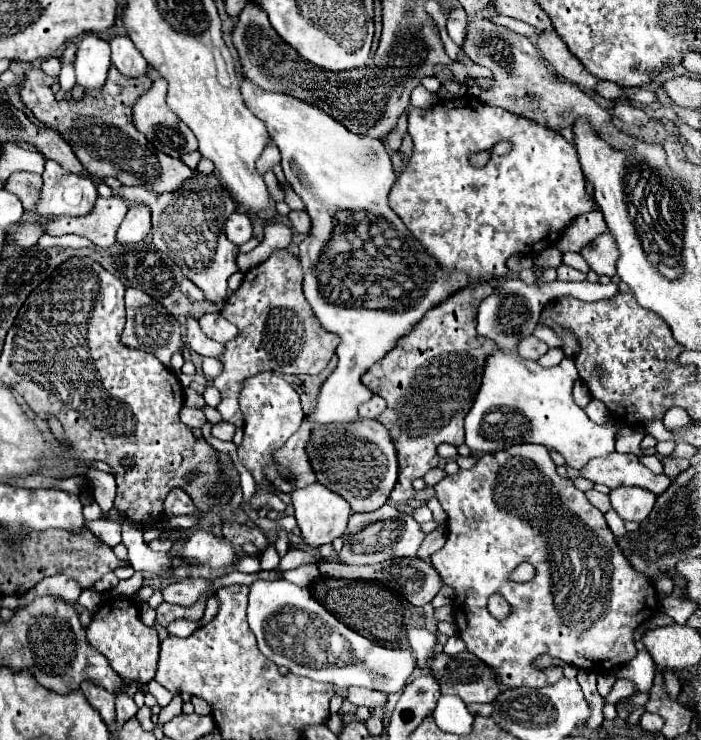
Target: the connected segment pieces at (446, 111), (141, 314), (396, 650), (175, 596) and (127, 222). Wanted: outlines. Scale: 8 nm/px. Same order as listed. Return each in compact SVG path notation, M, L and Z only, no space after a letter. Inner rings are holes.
M461 97L423 111L415 107L409 109L409 135L413 139L413 153L389 193L389 207L437 261L439 269L445 273L467 273L469 285L483 279L505 277L509 257L521 253L537 255L551 247L551 233L561 233L577 215L597 209L585 193L585 177L571 143L559 133L531 125L531 121L523 121L523 117L515 117L503 109L483 105L479 99ZM505 139L513 143L507 155L491 155L489 163L481 169L469 165L469 153L491 151L495 143Z
M127 289L125 293L125 305L127 305L127 325L121 335L121 341L127 347L143 349L149 353L155 353L159 361L169 367L169 359L175 351L181 349L183 345L183 335L181 335L181 325L179 321L153 297L143 293L141 289Z
M285 579L261 581L249 587L247 607L249 629L257 637L261 653L275 665L287 667L291 673L313 681L333 683L337 687L367 687L381 693L399 693L407 677L417 667L415 651L409 645L379 645L337 621L323 605L319 605L309 589Z
M203 577L181 579L181 581L175 581L175 583L169 583L161 593L163 593L163 599L167 603L191 607L211 589L211 585L213 583L209 579L203 579Z
M137 205L129 209L127 217L123 219L119 231L117 231L117 243L121 245L135 245L145 239L145 235L151 231L151 215L149 209L143 205Z

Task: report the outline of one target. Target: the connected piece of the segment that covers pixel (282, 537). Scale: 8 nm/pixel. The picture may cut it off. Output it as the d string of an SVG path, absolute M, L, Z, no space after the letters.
M277 529L277 541L275 541L277 553L283 557L289 551L289 533L285 529Z

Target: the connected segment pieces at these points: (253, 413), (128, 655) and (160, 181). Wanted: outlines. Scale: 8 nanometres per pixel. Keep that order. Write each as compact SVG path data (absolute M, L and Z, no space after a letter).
M263 371L263 373L257 373L257 375L249 377L243 383L243 393L241 393L239 403L241 403L241 411L245 415L245 427L243 427L245 429L245 437L243 437L241 447L237 447L237 457L239 457L241 465L255 479L255 493L249 499L249 507L253 511L261 511L261 509L283 511L283 501L273 493L271 483L269 483L269 479L265 475L265 467L273 465L283 481L287 481L287 477L291 475L291 471L287 467L279 465L273 455L301 427L301 421L303 421L305 413L301 409L299 395L279 373L275 373L275 371Z
M111 601L101 607L87 627L87 641L107 657L113 671L125 681L137 681L147 685L155 677L159 639L155 627L145 627L139 617L139 609L131 601Z
M111 67L103 89L99 89L99 93L85 93L81 101L57 101L53 97L51 85L53 79L41 69L27 71L27 81L21 85L21 101L41 123L59 129L59 133L67 137L77 159L91 175L115 177L121 185L149 187L157 195L177 191L187 179L195 175L195 171L189 169L181 159L159 153L133 125L131 109L135 101L151 87L151 79L147 75L129 79Z

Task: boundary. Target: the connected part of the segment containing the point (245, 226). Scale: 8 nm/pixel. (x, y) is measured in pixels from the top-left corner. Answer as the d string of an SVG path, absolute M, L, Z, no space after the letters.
M237 211L233 213L227 223L225 223L225 235L231 243L235 245L243 245L251 239L253 235L253 227L251 227L251 221L249 217L243 213L243 211Z

